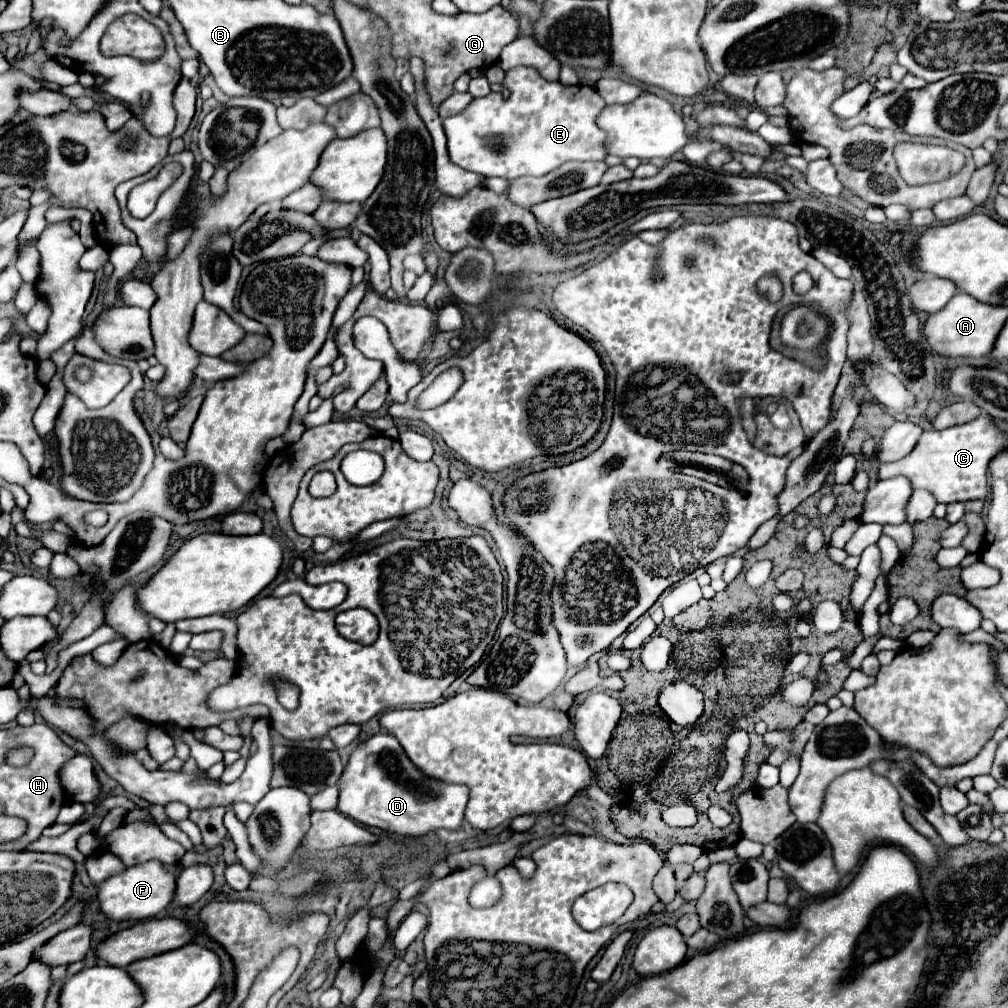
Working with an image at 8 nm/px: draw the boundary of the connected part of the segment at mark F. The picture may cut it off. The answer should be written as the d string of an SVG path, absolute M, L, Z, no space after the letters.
M147 860L137 866L129 866L125 872L107 878L105 882L99 884L99 902L101 910L111 918L111 920L145 920L157 916L161 910L169 908L173 904L175 896L175 880L177 874L167 870L163 862L159 860Z

